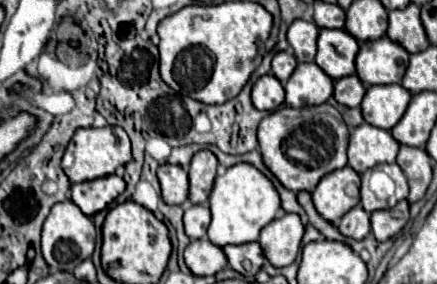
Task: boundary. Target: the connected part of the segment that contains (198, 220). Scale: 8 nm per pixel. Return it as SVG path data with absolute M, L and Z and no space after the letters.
M192 204L184 212L184 228L190 240L206 238L206 230L210 224L210 210L204 204Z

